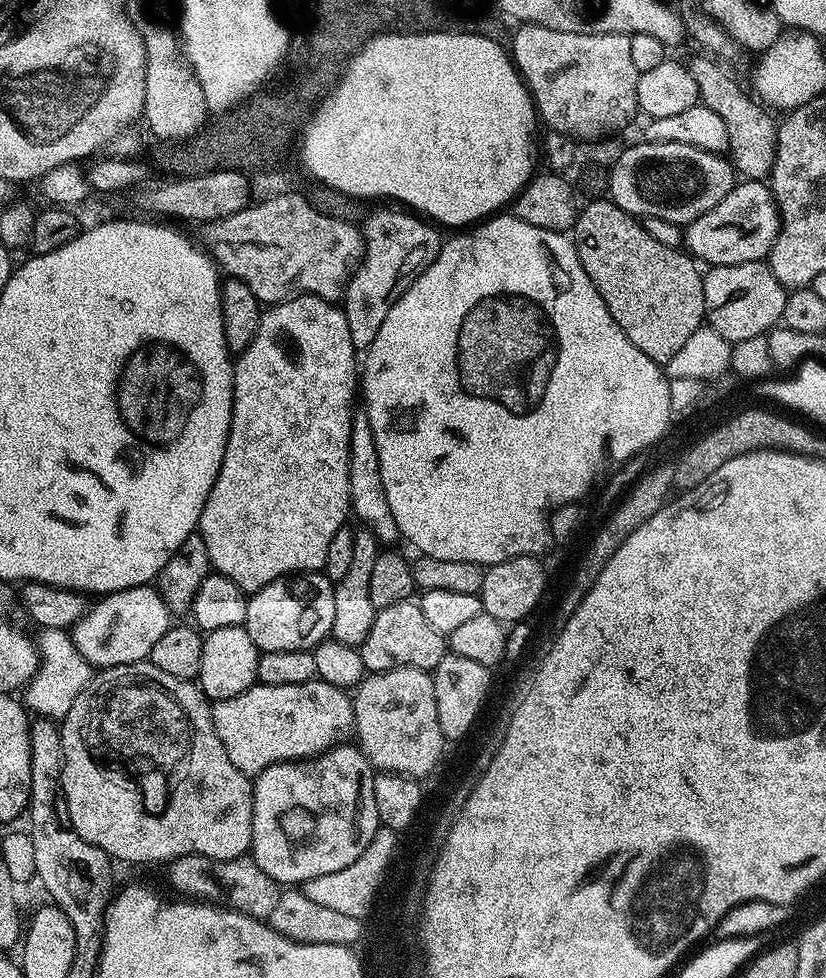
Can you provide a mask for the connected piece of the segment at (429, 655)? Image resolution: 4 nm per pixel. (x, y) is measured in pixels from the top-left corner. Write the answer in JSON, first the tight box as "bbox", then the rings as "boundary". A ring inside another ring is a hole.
{"bbox":[359,599,446,673],"boundary":[[[410,599],[398,602],[394,606],[379,609],[374,618],[374,626],[370,626],[370,634],[366,634],[359,650],[362,654],[365,669],[369,673],[385,672],[395,668],[417,668],[423,672],[431,673],[438,666],[438,662],[442,662],[442,658],[446,655],[446,638],[441,632],[434,630],[434,626],[430,626],[430,622],[426,622],[419,603],[415,599]]]}

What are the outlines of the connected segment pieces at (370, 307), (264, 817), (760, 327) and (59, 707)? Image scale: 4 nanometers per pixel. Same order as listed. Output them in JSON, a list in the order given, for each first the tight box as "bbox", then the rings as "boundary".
[{"bbox":[342,208,442,354],"boundary":[[[384,208],[362,224],[362,259],[348,276],[348,287],[342,297],[350,342],[354,342],[360,354],[367,353],[374,338],[378,338],[378,330],[382,330],[382,322],[386,322],[386,314],[390,314],[396,299],[432,265],[440,252],[442,236],[435,232],[437,229],[411,211],[400,211],[404,212]]]},{"bbox":[250,744,382,886],"boundary":[[[348,744],[342,745],[341,748],[338,747],[332,746],[311,758],[272,764],[255,777],[252,785],[252,846],[250,856],[259,868],[266,870],[266,874],[270,874],[270,878],[274,878],[281,885],[300,886],[305,880],[318,878],[318,874],[334,874],[334,870],[343,870],[346,866],[350,866],[350,862],[354,862],[358,858],[358,854],[362,854],[362,850],[366,850],[366,846],[374,838],[374,834],[382,827],[378,818],[378,806],[374,806],[376,776],[372,765],[369,764],[359,747],[352,745],[351,748]]]},{"bbox":[703,260,788,342],"boundary":[[[755,260],[738,266],[712,266],[707,271],[703,273],[706,324],[722,338],[730,342],[758,338],[783,321],[788,292],[774,278],[767,263]]]},{"bbox":[22,628,94,722],"boundary":[[[42,628],[35,634],[37,636],[34,636],[34,647],[39,653],[40,665],[32,676],[32,679],[28,681],[26,687],[23,689],[22,700],[29,713],[35,714],[37,717],[45,720],[60,722],[63,721],[64,715],[70,710],[70,706],[74,706],[74,698],[78,698],[78,694],[82,694],[85,686],[92,681],[94,669],[91,664],[86,662],[86,658],[82,658],[82,654],[78,654],[78,650],[72,642],[71,635],[65,629]]]}]

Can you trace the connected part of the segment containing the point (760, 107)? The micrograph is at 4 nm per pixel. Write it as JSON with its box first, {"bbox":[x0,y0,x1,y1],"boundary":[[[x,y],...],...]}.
{"bbox":[690,56,778,181],"boundary":[[[696,56],[690,60],[694,74],[694,82],[698,82],[699,103],[706,105],[722,122],[726,122],[728,142],[730,145],[730,163],[737,173],[740,172],[745,181],[767,181],[772,174],[776,143],[778,142],[778,120],[775,115],[760,100],[747,96],[740,89],[740,84],[734,77],[723,72],[712,60],[704,56]]]}

